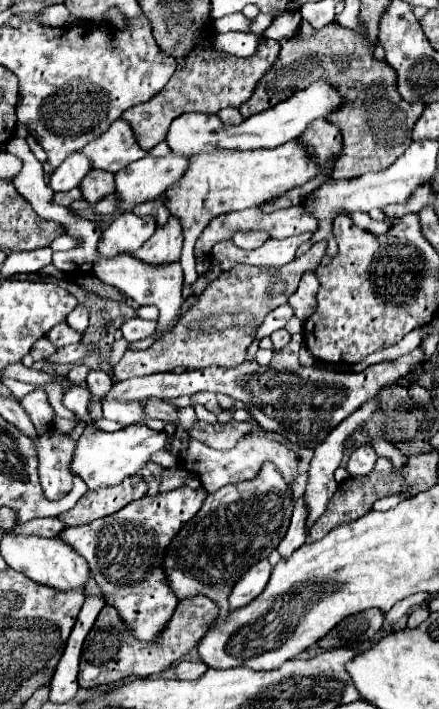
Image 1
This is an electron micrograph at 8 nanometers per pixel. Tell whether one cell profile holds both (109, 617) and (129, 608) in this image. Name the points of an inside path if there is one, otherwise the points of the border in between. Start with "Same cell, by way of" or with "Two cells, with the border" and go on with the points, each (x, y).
Two cells, with the border (107, 604), (116, 606), (116, 609), (120, 612), (120, 617), (131, 627), (132, 633), (140, 641), (152, 641)

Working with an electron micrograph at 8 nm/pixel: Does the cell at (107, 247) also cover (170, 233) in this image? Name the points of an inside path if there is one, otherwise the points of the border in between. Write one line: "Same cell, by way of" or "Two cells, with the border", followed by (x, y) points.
Two cells, with the border (133, 255), (152, 237), (155, 233), (155, 228)

